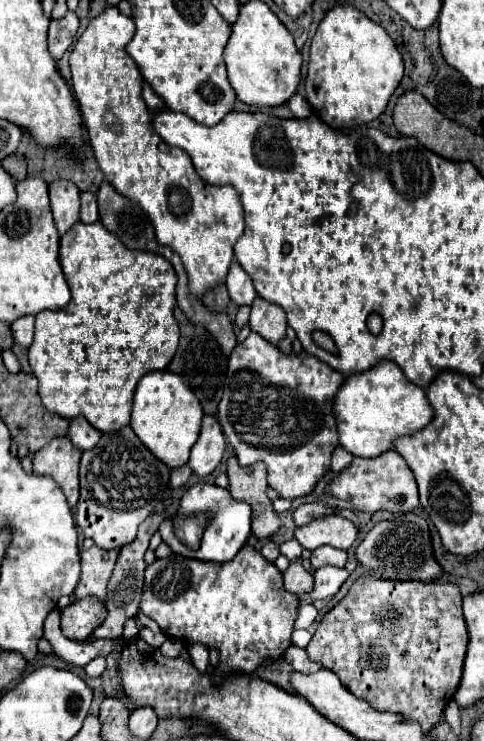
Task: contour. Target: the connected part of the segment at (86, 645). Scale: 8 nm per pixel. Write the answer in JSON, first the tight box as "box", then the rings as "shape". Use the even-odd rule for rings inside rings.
{"box":[43,610,119,666],"shape":[[[53,610],[47,620],[45,620],[45,634],[43,634],[55,654],[69,662],[69,664],[75,664],[75,666],[85,666],[87,662],[91,662],[93,658],[97,656],[107,656],[115,650],[115,646],[119,644],[117,640],[95,640],[95,642],[73,642],[69,638],[65,638],[61,634],[61,628],[59,628],[59,610]]]}

